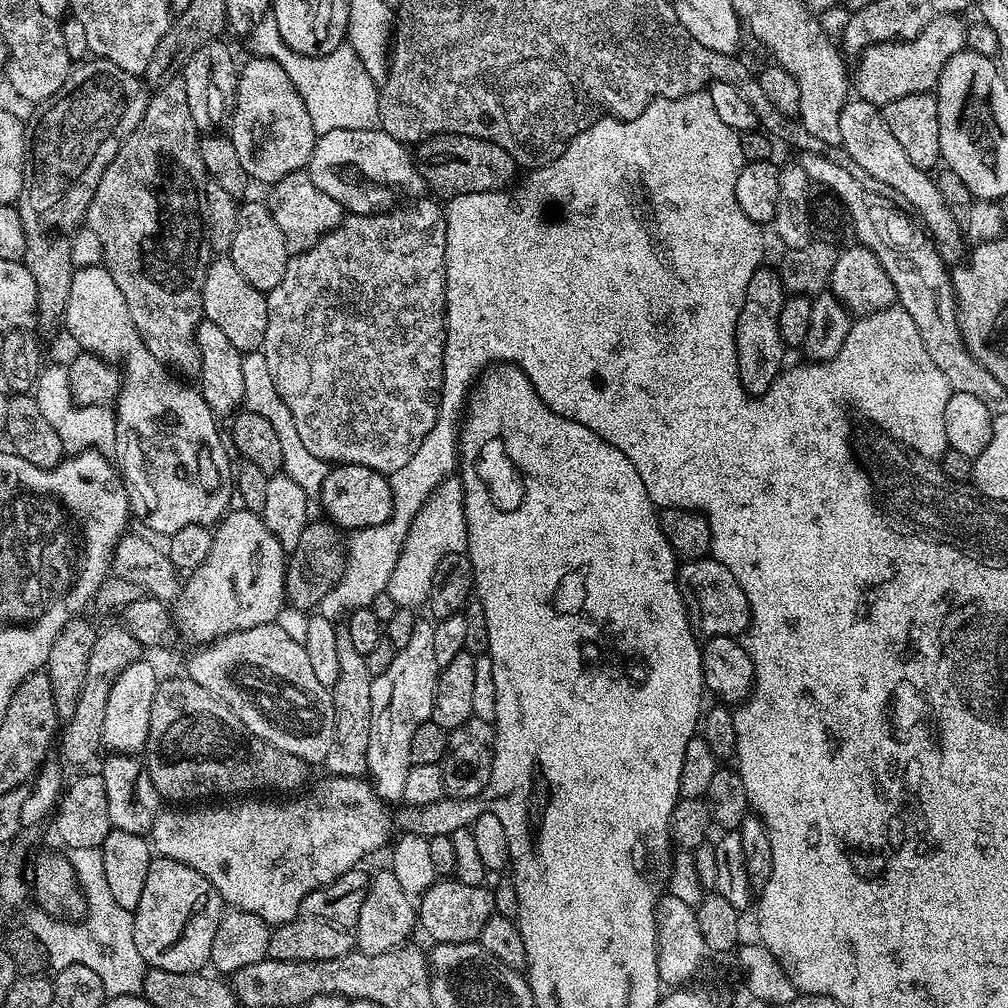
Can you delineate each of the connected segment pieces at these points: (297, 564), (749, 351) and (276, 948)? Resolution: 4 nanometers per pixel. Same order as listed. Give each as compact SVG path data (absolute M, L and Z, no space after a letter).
M313 519L303 530L294 550L287 553L284 569L284 599L291 607L315 609L330 594L330 590L344 573L346 563L346 536L327 519Z
M775 267L757 268L754 278L746 286L746 298L742 314L736 323L736 369L745 389L753 397L759 398L770 390L785 367L784 351L786 345L780 333L780 315L786 299L786 289Z
M353 870L336 877L336 881L324 888L315 888L302 902L298 914L293 920L277 924L268 937L268 956L274 960L325 960L338 958L353 951L358 926L358 910L362 910L364 893L368 890L369 873Z

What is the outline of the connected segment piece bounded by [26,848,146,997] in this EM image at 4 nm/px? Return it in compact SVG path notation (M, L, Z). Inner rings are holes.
M73 848L66 859L84 893L85 909L82 915L75 922L69 922L32 910L26 920L27 928L43 942L51 963L53 960L57 969L77 964L94 970L94 974L102 978L102 986L109 997L143 993L146 965L142 954L138 954L138 946L134 946L133 913L114 902L110 886L106 883L106 870L102 870L100 849Z

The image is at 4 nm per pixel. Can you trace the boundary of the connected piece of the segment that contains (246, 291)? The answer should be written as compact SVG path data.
M227 255L215 257L213 264L209 263L204 269L204 281L200 287L204 319L214 322L226 334L241 354L247 354L263 349L266 338L266 314L268 313L268 298L265 293L258 291L234 266L234 262Z

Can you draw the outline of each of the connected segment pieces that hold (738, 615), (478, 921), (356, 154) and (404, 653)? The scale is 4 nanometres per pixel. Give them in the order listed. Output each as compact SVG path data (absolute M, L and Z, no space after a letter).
M705 558L703 560L685 560L679 565L676 581L680 587L682 600L688 611L688 618L693 629L701 637L735 636L743 637L752 622L752 611L748 605L742 586L738 586L738 578L722 566L722 562Z
M440 878L418 900L418 924L436 944L461 944L479 941L482 926L495 913L493 889L480 884L466 886L455 878Z
M379 127L370 130L330 130L316 137L314 154L306 169L308 177L322 190L332 192L334 186L324 180L323 172L344 172L349 168L356 176L365 176L372 184L381 184L384 188L401 188L408 198L416 198L425 191L426 185L417 161L409 145L390 138L390 134L381 132Z
M417 619L414 634L406 646L398 649L394 662L382 674L372 677L370 686L370 744L366 746L367 779L381 801L400 800L404 795L406 774L413 762L410 741L414 730L432 719L436 679L440 676L438 662L434 662L435 623L431 619Z

